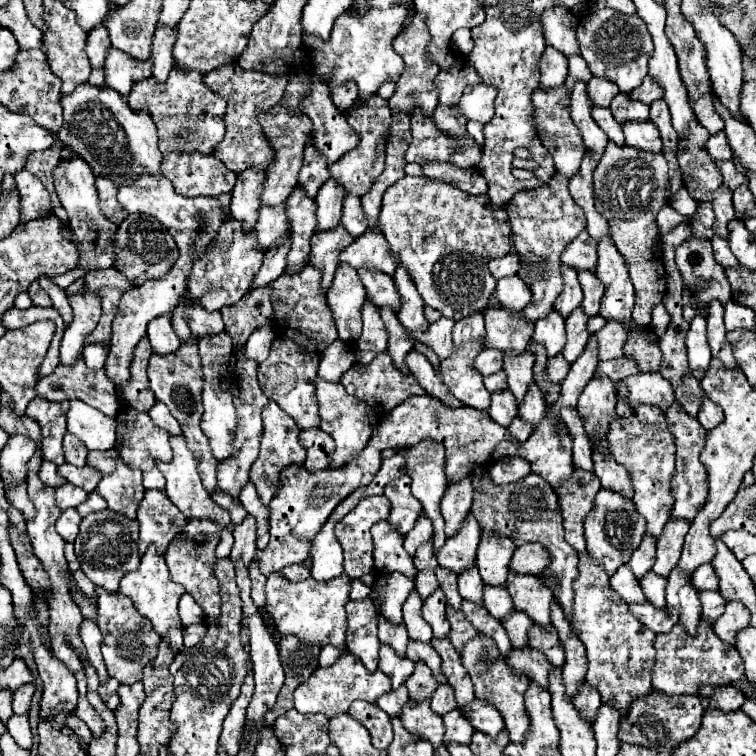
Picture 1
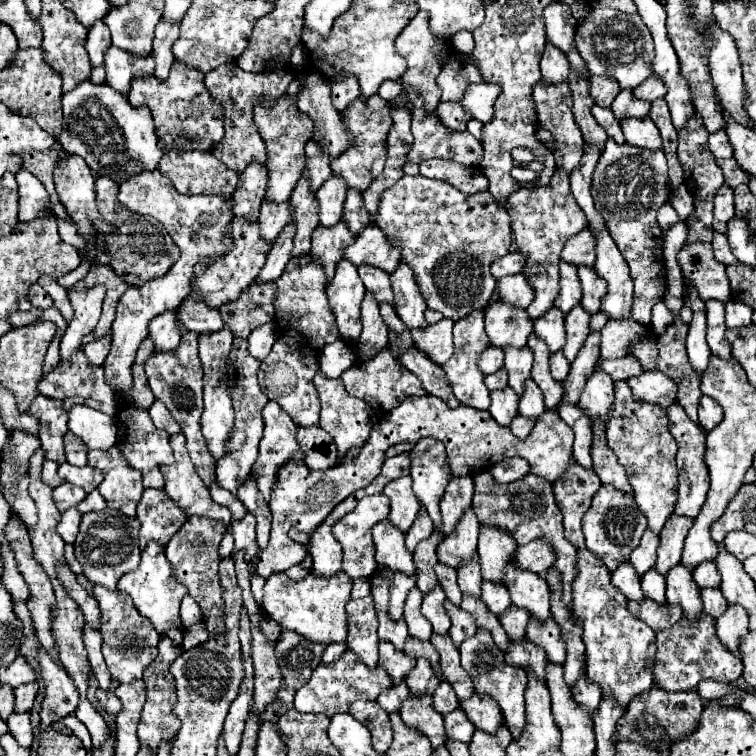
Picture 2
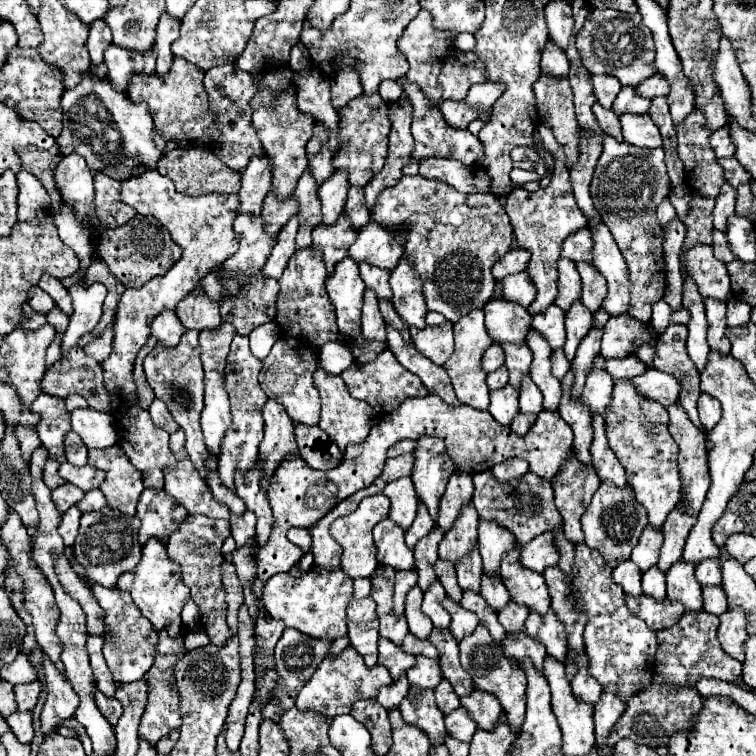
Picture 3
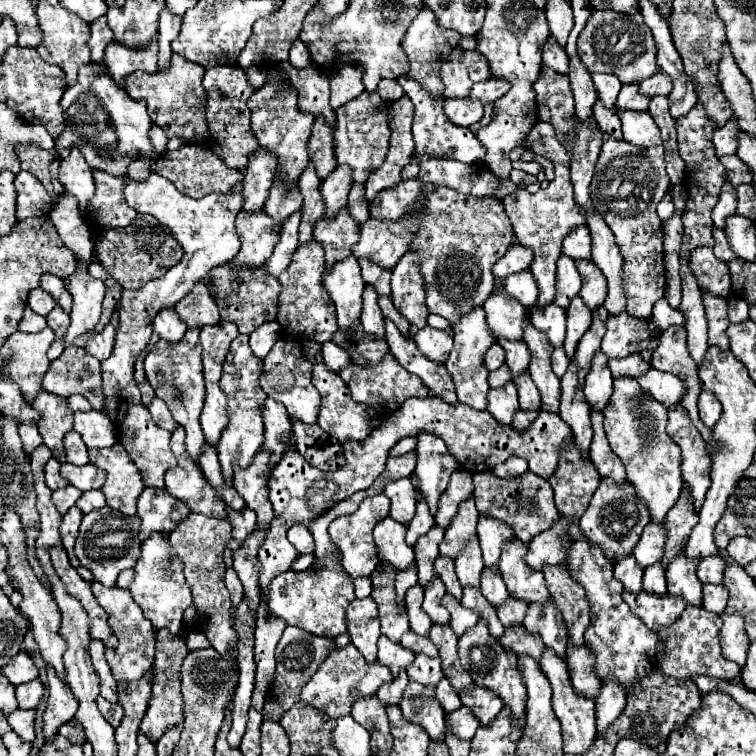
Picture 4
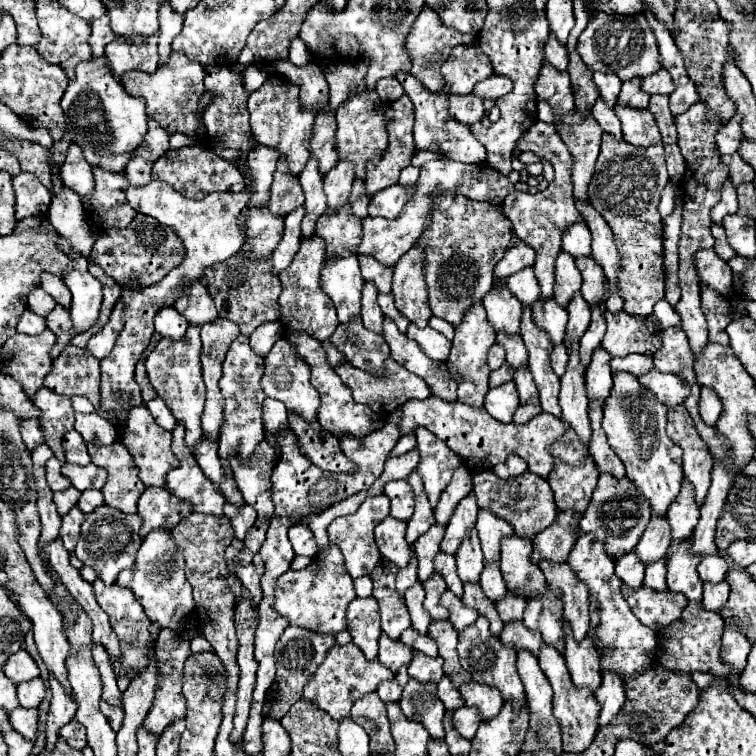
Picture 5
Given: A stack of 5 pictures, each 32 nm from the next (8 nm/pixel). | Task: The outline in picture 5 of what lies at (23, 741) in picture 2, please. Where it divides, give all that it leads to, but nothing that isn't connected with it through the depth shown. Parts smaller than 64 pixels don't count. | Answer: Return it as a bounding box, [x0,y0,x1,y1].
[10,708,38,740]

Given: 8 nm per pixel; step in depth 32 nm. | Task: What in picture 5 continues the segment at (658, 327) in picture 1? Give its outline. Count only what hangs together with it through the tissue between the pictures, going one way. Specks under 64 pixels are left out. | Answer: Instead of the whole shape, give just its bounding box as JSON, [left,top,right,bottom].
[654,300,680,330]

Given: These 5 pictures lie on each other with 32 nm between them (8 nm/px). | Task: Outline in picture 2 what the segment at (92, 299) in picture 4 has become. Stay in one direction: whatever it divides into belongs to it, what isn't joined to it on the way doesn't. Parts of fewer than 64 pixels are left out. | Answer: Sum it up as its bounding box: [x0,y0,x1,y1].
[60,288,104,362]

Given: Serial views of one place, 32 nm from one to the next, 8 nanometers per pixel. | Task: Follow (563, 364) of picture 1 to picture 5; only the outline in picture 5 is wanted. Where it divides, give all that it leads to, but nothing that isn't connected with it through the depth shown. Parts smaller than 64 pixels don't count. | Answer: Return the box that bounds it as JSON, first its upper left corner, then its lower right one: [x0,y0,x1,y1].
[550,344,568,376]

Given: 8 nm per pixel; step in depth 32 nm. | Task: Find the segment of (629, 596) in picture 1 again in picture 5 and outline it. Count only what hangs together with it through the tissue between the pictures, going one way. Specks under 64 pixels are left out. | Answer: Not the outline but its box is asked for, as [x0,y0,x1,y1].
[616,550,644,590]

